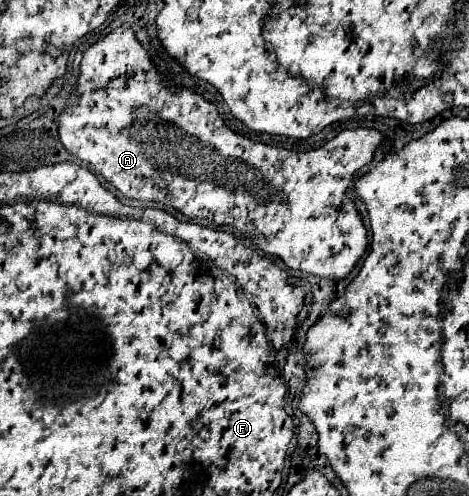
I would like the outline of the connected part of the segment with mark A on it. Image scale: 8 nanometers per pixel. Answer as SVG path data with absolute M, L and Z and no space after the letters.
M121 26L121 28L113 30L111 34L101 38L97 44L93 44L89 50L85 50L83 60L81 60L81 76L79 76L77 90L69 98L69 106L59 116L59 138L71 154L79 154L81 162L89 164L97 174L101 174L109 184L113 184L113 188L117 188L123 196L133 198L133 200L141 200L141 202L159 202L159 204L175 208L177 212L183 212L189 218L207 218L207 220L211 220L219 226L235 228L235 230L243 232L245 236L249 236L257 244L257 248L265 250L267 254L273 254L273 256L281 258L287 268L303 270L303 272L309 272L313 276L321 276L321 278L343 280L353 270L353 266L359 262L359 258L365 254L365 248L367 248L367 242L369 242L367 240L367 230L361 222L361 216L359 216L355 204L351 202L349 190L351 190L355 172L371 162L375 148L381 144L381 140L383 140L381 132L377 132L373 128L343 130L333 140L329 140L325 146L321 146L317 150L309 150L309 152L291 152L291 150L283 150L283 148L267 146L263 142L249 140L249 138L229 130L225 126L225 122L221 120L221 116L217 114L215 106L211 102L207 102L205 98L201 98L199 94L195 94L187 88L169 88L169 86L165 86L163 76L155 70L149 54L137 42L135 32L129 26Z

